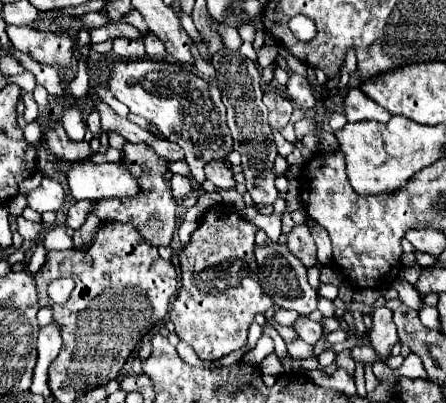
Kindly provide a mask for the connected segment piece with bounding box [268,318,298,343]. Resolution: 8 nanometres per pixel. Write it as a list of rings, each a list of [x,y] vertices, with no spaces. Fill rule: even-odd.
[[[273,318],[270,319],[268,323],[278,331],[278,333],[281,335],[284,341],[286,341],[286,343],[294,341],[298,338],[298,335],[292,326],[280,325]]]

